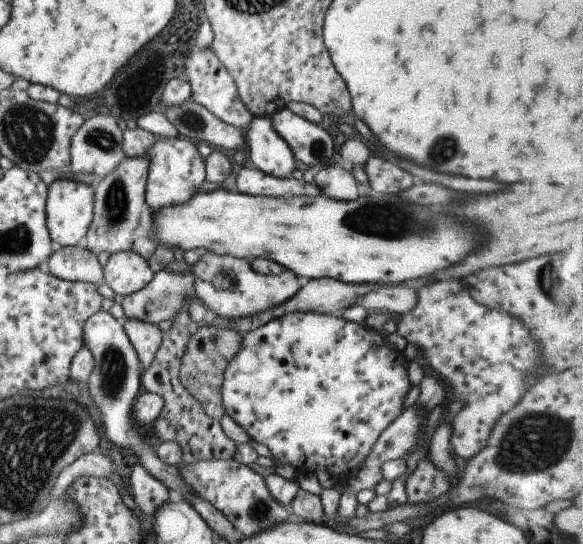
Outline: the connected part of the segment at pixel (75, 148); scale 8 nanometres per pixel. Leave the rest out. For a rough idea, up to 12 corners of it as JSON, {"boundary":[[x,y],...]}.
{"boundary":[[112,116],[86,120],[70,140],[70,171],[104,176],[124,160]]}

